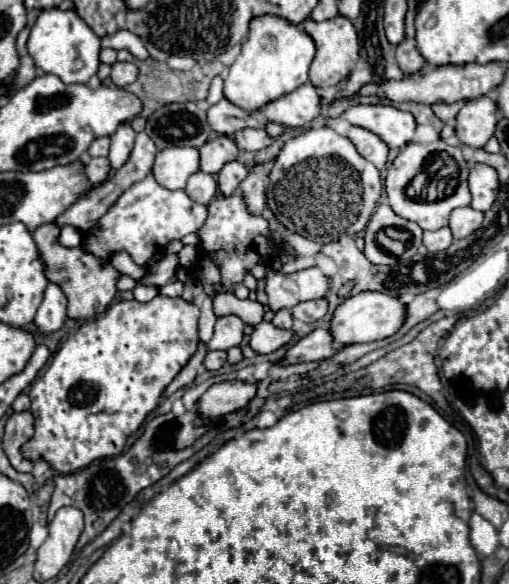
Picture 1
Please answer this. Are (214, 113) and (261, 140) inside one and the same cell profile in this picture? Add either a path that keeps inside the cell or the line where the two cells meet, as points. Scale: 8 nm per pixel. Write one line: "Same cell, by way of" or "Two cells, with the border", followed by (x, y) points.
Two cells, with the border (232, 138), (238, 131), (247, 128), (266, 130)

